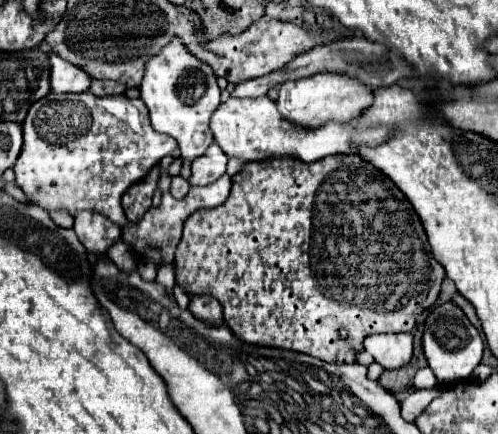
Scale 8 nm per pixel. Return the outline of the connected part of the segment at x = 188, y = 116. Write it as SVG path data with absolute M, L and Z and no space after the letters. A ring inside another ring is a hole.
M174 37L158 55L152 55L144 65L144 79L140 83L140 99L150 111L150 121L154 131L174 137L180 145L182 159L200 157L206 147L214 141L208 127L210 115L220 105L220 87L216 75L208 63L186 51L182 39ZM210 91L210 95L208 95Z

